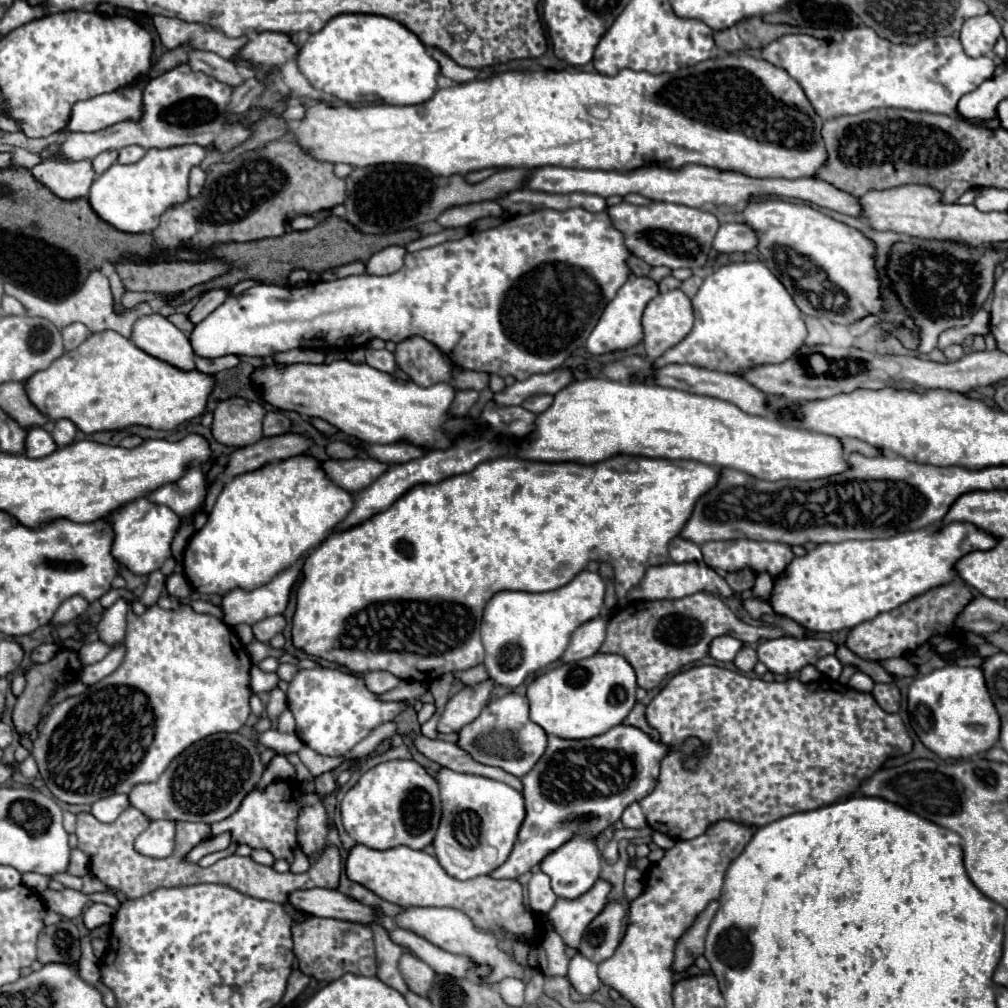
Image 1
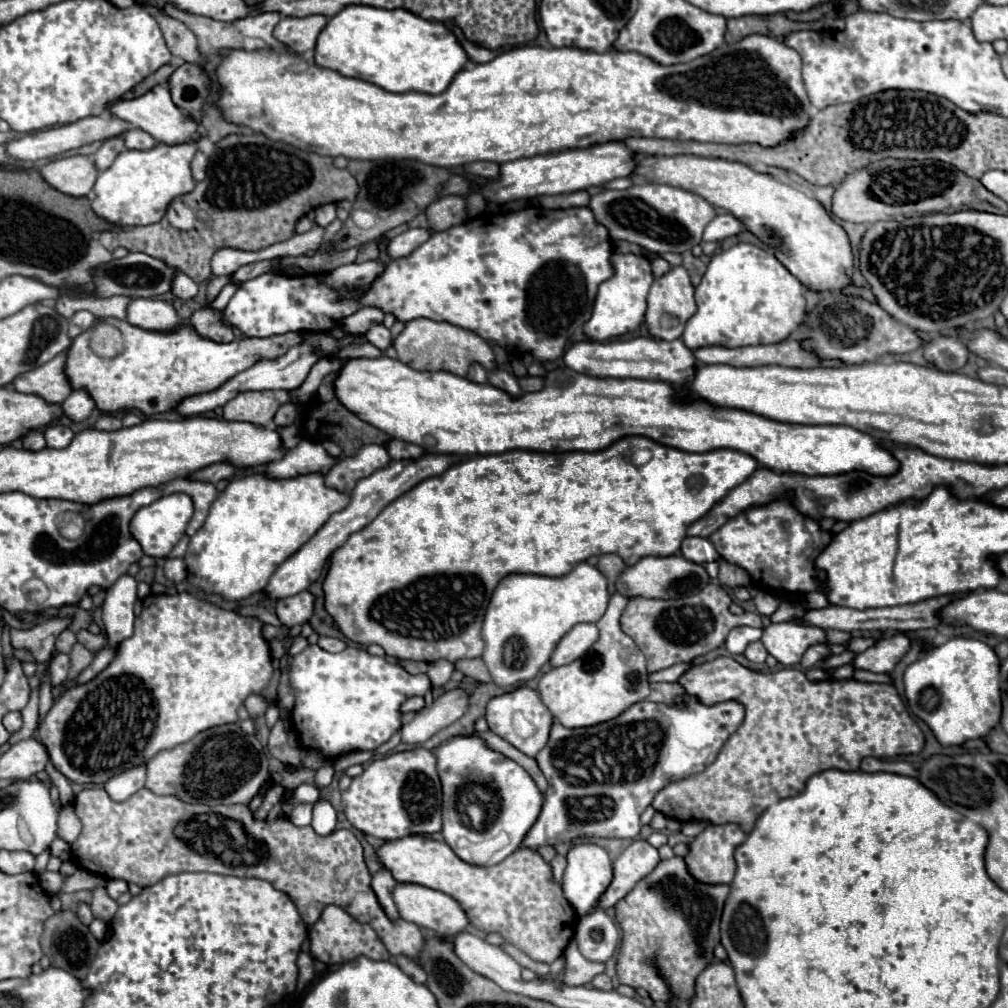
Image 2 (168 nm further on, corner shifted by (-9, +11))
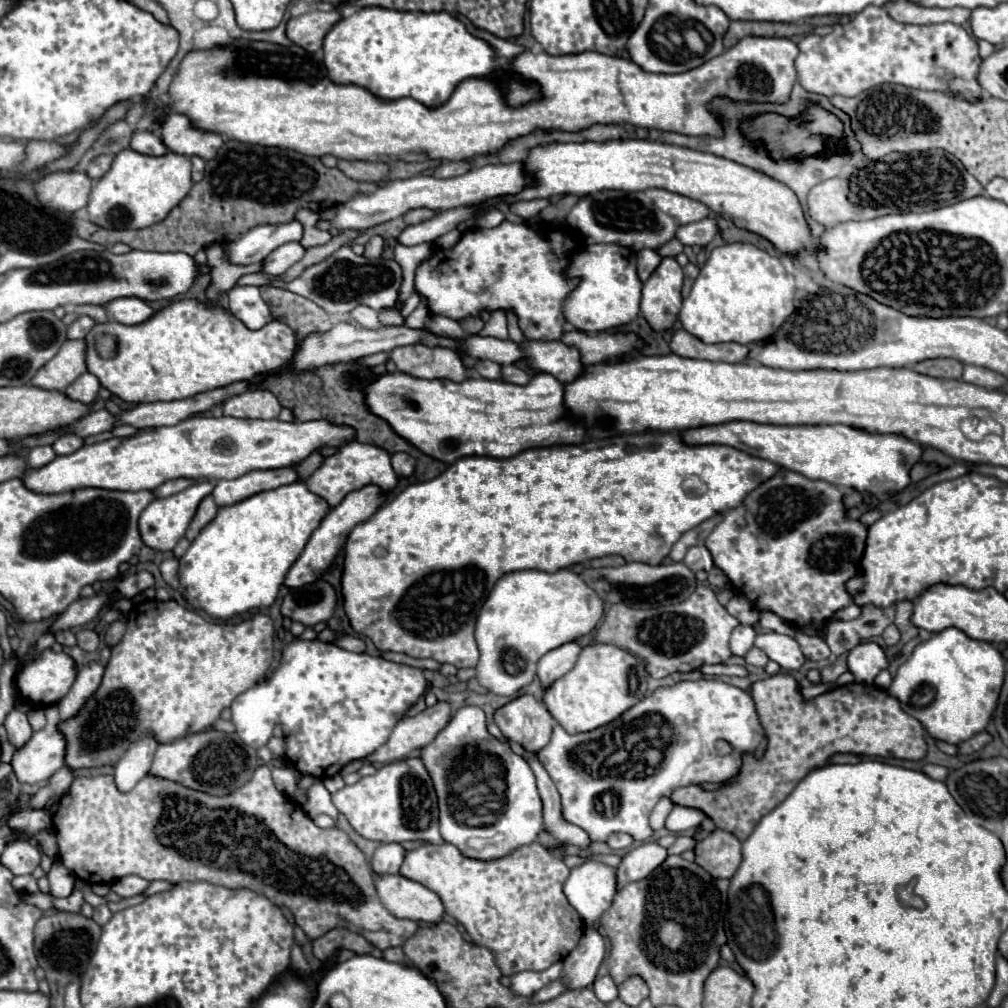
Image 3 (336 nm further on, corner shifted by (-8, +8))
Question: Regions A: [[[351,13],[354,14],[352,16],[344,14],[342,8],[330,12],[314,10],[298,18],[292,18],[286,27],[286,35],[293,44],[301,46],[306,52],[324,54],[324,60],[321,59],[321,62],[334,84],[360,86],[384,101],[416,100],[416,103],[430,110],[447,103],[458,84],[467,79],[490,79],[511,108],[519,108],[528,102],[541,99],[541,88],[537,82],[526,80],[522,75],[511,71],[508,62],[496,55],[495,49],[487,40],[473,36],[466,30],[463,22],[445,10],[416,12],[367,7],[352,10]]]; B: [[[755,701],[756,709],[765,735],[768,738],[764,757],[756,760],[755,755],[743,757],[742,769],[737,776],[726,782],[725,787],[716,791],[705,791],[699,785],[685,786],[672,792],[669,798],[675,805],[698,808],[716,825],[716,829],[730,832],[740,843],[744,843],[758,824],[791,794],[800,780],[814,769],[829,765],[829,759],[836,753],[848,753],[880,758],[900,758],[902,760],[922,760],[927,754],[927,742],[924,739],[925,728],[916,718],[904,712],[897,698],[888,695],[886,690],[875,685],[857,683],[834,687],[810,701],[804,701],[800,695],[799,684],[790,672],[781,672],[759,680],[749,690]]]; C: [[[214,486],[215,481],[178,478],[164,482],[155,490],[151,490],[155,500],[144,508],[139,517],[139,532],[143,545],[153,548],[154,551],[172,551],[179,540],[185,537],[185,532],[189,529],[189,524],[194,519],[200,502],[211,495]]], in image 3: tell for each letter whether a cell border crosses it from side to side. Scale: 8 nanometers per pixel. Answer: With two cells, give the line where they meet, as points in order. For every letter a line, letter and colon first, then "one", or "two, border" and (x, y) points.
A: two, border (344, 14), (325, 34), (321, 52)
B: one
C: two, border (197, 481), (166, 497), (154, 498)

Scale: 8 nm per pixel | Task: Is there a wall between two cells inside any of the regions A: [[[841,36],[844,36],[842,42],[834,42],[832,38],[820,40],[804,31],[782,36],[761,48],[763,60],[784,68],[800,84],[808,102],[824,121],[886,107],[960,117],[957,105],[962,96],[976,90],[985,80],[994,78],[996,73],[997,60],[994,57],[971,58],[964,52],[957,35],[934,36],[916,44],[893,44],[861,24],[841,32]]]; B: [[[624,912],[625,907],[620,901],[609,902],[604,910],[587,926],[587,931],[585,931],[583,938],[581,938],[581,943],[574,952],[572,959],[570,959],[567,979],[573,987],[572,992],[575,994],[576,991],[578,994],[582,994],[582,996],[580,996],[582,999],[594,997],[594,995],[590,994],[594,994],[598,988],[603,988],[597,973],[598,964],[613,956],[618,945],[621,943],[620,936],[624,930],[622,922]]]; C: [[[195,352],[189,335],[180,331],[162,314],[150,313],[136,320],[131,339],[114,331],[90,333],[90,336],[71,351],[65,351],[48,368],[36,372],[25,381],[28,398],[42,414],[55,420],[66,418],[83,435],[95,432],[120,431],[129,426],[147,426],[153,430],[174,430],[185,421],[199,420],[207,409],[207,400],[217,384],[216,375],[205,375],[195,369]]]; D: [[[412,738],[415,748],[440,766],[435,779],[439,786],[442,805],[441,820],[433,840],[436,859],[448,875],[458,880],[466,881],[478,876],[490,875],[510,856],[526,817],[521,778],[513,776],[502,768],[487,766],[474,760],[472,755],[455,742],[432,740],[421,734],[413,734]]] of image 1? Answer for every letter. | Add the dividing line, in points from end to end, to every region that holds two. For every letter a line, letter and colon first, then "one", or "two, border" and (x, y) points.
A: one
B: two, border (575, 952), (587, 957), (597, 965)
C: two, border (131, 338), (141, 349), (151, 355), (185, 370), (194, 369)
D: two, border (440, 767), (445, 766), (460, 772), (484, 775), (491, 779), (505, 782), (521, 791)

